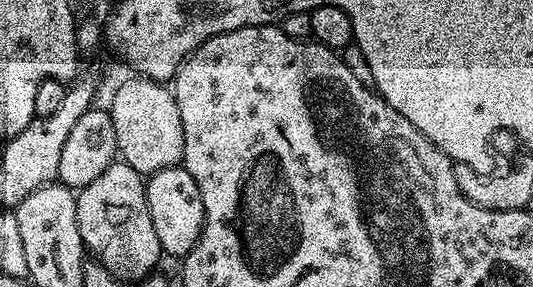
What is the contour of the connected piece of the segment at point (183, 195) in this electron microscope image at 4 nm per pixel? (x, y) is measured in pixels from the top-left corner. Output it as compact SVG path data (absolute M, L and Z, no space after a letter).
M171 165L169 169L160 169L147 178L144 194L161 250L177 259L187 257L194 243L198 243L204 226L204 207L198 183L194 183L191 175L180 165Z

